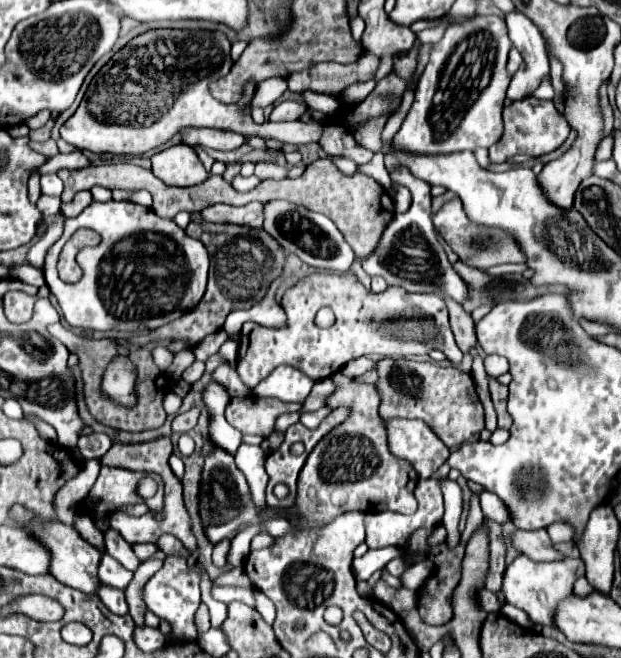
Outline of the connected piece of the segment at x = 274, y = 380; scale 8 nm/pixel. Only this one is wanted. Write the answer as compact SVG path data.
M277 366L263 382L255 386L257 398L277 398L283 402L303 402L315 380L295 366Z

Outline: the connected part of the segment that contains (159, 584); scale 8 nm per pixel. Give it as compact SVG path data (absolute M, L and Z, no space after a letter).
M167 556L163 562L163 568L145 584L143 598L147 608L159 618L171 624L171 630L181 640L195 640L197 628L195 628L195 613L201 604L201 576L199 576L199 564L189 564L187 556Z

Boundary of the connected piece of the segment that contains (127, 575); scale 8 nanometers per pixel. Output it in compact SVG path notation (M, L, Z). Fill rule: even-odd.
M103 554L103 562L99 566L99 580L111 588L127 590L129 582L133 580L133 572L123 570L123 566L119 566L119 562L115 562L109 554Z

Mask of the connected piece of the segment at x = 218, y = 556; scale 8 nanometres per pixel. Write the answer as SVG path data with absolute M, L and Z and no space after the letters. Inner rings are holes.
M227 538L215 544L215 548L213 548L213 562L215 562L217 566L225 566L229 548L231 548L231 540L227 540Z

